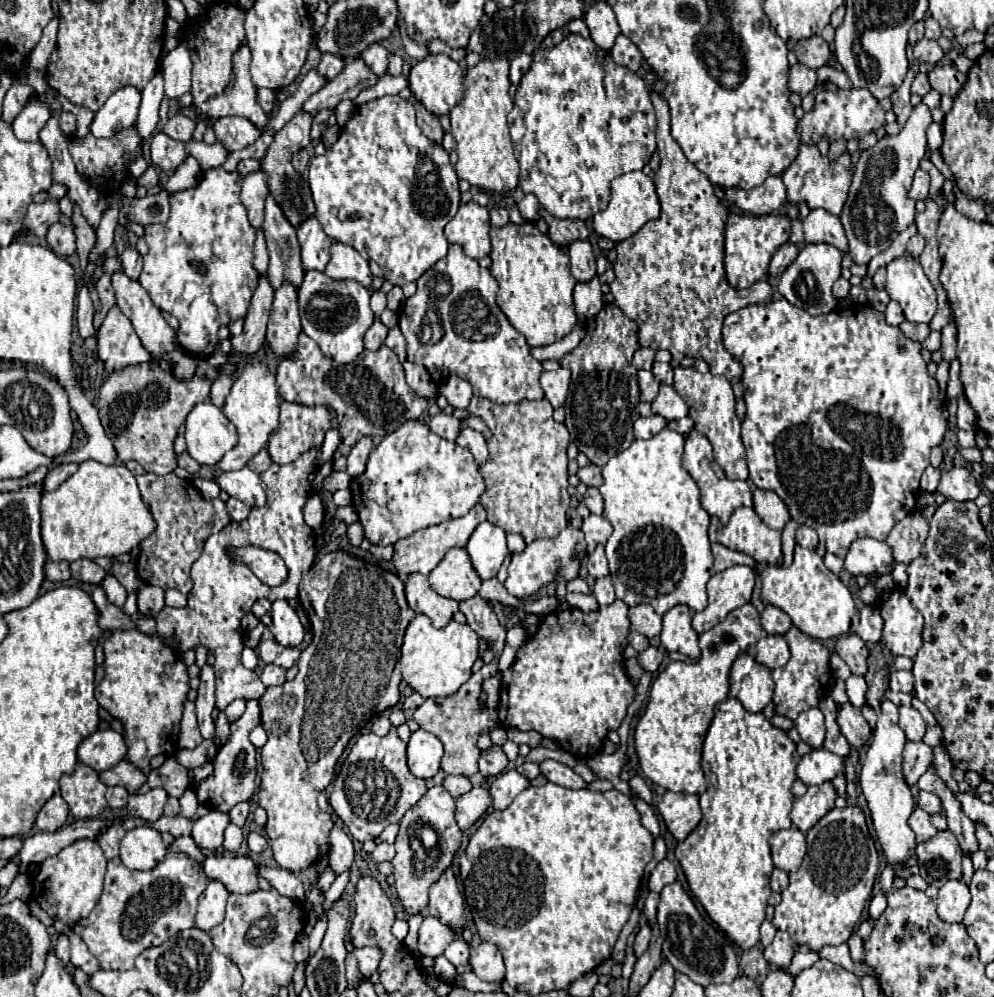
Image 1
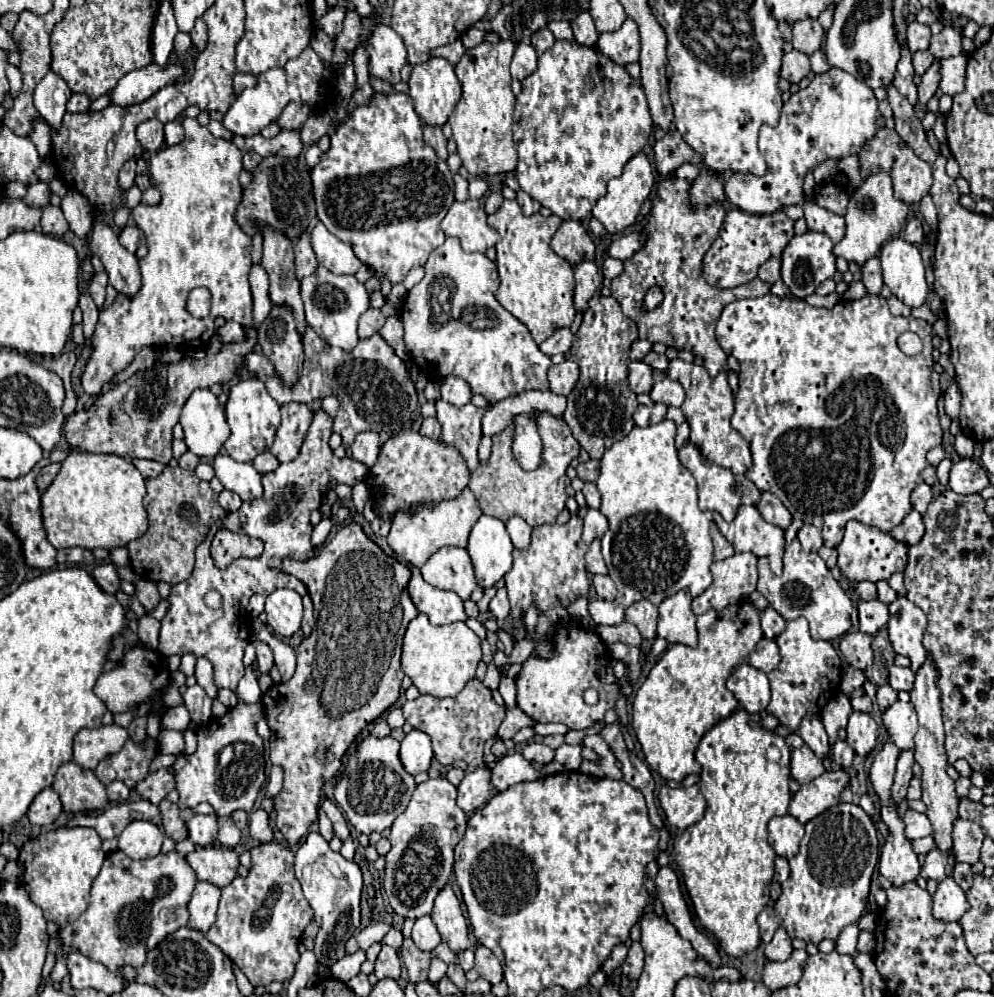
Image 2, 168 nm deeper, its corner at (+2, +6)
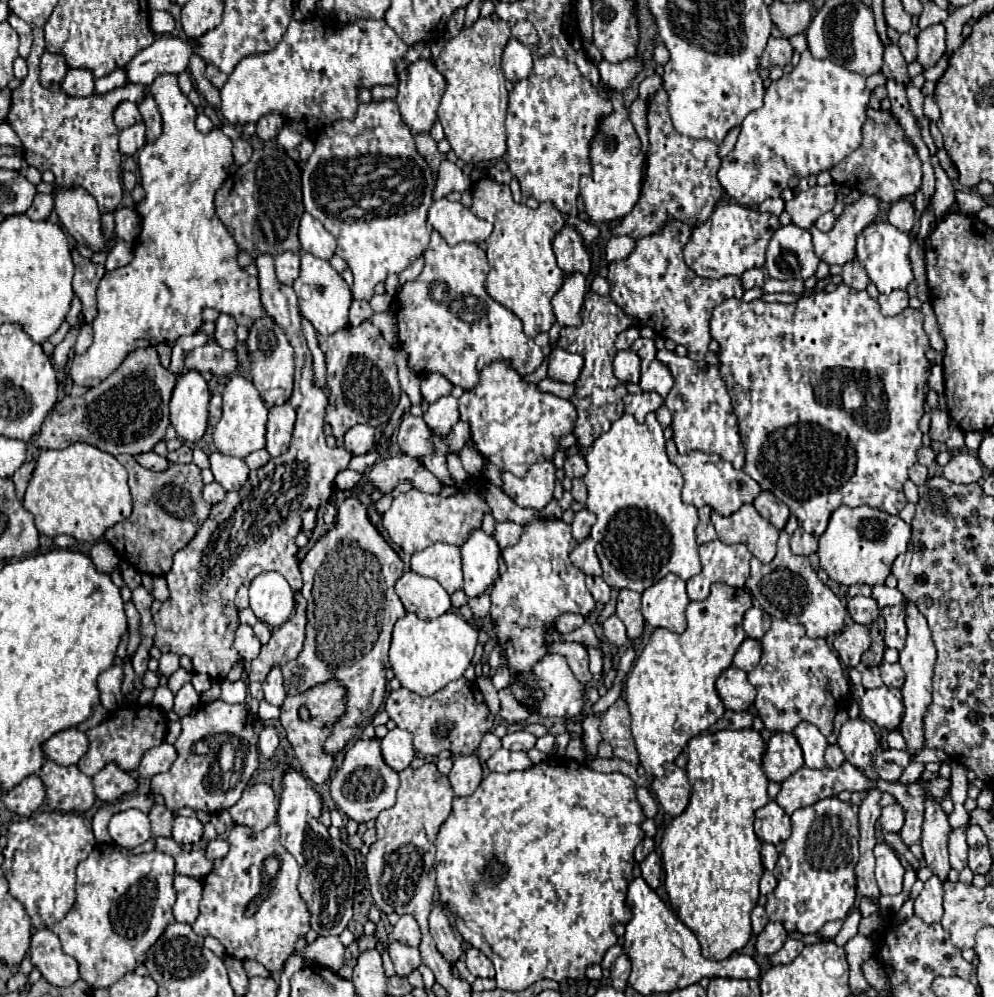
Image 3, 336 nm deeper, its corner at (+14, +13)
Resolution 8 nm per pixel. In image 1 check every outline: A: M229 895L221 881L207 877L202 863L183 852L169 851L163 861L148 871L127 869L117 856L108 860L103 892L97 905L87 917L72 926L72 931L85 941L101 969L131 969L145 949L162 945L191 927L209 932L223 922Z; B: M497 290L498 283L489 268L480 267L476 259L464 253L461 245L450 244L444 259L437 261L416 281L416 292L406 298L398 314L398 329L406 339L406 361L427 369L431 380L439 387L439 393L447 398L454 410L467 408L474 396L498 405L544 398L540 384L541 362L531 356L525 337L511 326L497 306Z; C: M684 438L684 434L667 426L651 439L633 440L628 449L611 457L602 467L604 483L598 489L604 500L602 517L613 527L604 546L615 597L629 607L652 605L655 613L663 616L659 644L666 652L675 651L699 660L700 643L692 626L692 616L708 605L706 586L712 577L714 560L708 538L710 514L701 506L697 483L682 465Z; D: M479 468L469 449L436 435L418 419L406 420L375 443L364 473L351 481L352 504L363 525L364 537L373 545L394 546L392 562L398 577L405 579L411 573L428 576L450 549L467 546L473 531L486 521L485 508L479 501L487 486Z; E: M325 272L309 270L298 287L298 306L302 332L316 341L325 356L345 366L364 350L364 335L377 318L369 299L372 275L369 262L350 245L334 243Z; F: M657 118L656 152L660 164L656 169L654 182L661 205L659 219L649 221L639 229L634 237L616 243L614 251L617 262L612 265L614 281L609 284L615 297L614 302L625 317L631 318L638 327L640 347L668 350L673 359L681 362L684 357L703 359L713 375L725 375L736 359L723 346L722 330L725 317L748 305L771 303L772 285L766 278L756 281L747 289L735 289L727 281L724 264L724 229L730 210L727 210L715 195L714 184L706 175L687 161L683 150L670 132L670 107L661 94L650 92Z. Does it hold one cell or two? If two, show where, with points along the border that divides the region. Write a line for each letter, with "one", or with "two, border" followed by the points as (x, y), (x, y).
A: two, border (210, 880), (198, 895), (194, 919), (195, 925)
B: two, border (439, 387), (451, 375), (455, 374), (468, 382), (474, 395)
C: two, border (694, 612), (685, 604), (676, 604), (662, 615)
D: two, border (478, 504), (462, 516), (415, 530), (409, 536), (400, 538), (394, 545)
E: two, border (324, 274), (336, 279), (348, 278), (356, 280), (370, 290)
F: one

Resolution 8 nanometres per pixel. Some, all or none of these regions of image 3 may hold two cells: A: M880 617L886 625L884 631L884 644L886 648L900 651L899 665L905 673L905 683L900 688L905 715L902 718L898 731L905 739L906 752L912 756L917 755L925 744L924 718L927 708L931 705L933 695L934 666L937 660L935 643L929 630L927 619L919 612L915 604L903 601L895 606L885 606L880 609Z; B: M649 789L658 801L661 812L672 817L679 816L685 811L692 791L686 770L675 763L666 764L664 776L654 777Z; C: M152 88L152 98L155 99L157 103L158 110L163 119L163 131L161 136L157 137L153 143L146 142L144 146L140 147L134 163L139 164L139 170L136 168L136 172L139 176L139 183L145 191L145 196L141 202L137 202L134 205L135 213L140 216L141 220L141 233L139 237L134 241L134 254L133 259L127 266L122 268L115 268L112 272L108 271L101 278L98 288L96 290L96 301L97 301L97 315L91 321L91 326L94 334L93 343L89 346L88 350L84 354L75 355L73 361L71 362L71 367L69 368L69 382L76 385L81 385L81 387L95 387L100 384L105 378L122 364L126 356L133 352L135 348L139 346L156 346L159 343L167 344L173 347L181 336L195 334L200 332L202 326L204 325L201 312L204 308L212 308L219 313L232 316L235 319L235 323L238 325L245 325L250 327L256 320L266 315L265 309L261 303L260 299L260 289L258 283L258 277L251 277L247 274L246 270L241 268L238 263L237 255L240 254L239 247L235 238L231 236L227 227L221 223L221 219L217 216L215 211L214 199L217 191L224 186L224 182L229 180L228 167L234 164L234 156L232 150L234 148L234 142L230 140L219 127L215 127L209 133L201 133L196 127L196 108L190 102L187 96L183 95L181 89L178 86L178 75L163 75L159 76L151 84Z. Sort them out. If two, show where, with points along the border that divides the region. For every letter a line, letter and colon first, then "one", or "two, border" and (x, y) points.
A: two, border (906, 602), (904, 618), (906, 638), (900, 651)
B: one
C: one

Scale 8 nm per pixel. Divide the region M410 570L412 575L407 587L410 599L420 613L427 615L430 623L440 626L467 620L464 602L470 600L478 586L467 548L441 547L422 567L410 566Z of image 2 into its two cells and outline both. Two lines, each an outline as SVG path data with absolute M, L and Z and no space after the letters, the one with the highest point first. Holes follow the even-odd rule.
M441 547L420 567L420 572L429 585L453 591L464 602L478 586L467 548Z
M410 566L410 570L412 575L407 587L410 599L420 613L427 615L430 623L440 626L467 620L464 601L457 593L429 585L418 567Z

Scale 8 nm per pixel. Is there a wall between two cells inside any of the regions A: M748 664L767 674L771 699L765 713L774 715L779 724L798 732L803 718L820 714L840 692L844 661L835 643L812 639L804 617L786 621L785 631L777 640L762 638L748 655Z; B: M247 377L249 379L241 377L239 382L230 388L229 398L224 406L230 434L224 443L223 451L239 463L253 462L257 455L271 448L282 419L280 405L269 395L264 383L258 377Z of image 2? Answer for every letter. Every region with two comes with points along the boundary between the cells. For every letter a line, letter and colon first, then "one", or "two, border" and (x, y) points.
A: two, border (776, 640), (780, 660), (767, 674)
B: one

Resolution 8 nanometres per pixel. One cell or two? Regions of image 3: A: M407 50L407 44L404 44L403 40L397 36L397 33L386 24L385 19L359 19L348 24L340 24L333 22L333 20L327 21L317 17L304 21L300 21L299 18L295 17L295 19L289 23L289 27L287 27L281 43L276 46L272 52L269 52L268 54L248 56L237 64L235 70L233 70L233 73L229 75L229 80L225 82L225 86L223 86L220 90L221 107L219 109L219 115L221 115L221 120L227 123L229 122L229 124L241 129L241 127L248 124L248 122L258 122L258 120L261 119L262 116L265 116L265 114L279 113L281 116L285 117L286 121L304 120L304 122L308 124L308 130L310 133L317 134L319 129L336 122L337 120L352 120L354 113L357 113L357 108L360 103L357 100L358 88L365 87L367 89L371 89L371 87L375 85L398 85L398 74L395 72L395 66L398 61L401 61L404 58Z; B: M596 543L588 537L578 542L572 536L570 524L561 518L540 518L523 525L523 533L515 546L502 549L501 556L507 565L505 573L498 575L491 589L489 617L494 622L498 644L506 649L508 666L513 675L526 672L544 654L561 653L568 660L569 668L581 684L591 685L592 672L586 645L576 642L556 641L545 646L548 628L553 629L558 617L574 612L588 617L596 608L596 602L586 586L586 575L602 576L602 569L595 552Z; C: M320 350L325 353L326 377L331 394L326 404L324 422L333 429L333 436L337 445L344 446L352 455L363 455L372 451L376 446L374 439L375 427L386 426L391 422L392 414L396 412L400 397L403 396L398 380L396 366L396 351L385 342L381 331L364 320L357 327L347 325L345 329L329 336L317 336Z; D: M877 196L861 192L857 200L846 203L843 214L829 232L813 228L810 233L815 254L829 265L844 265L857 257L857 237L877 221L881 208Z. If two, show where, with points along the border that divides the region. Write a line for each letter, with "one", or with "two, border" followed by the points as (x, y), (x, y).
A: one
B: two, border (578, 543), (571, 550), (569, 559), (586, 574)
C: two, border (374, 427), (368, 423), (353, 425), (344, 434), (343, 445)
D: one

